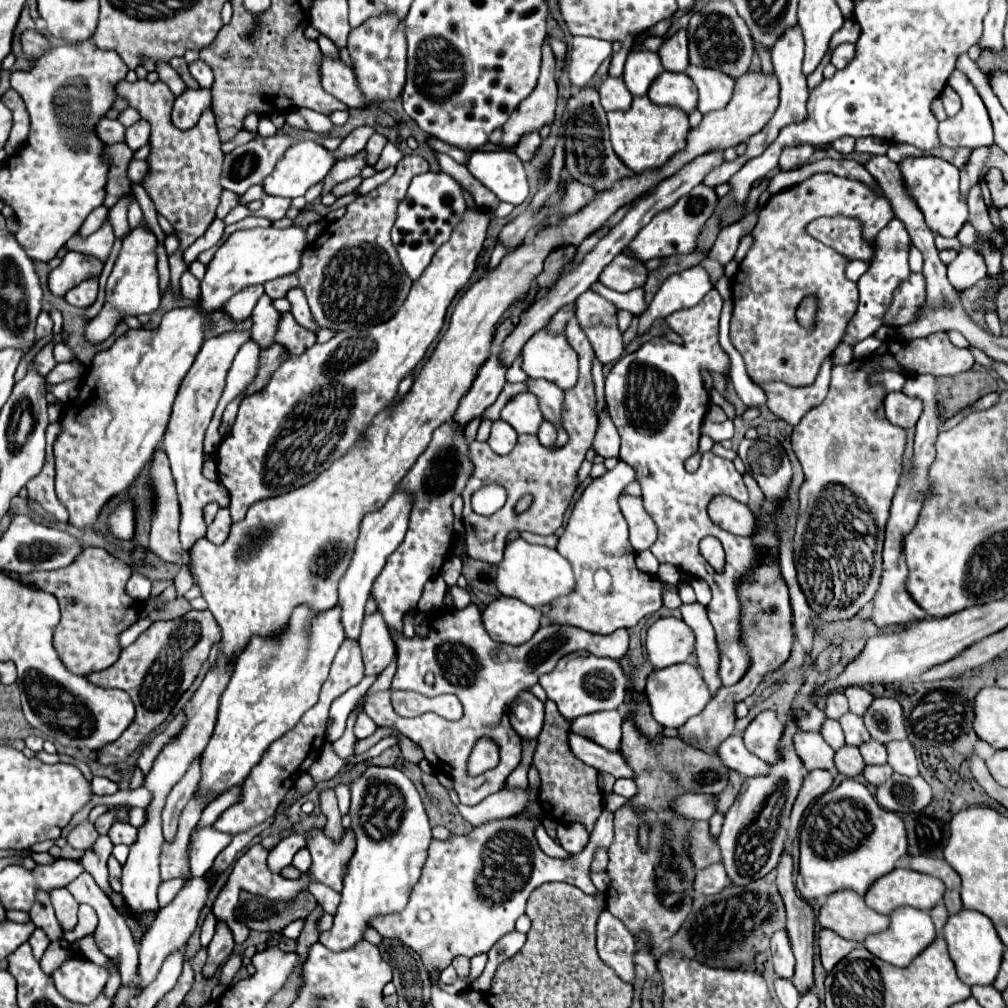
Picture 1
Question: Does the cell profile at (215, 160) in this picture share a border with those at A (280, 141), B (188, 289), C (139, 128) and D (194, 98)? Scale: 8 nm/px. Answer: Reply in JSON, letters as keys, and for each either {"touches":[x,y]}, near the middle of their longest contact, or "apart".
{"A":{"touches":[220,172]},"B":{"touches":[180,279]},"C":{"touches":[150,127]},"D":{"touches":[178,127]}}

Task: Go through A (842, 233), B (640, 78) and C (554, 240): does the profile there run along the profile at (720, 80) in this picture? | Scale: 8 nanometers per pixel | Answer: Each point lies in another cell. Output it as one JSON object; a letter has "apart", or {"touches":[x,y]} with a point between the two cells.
{"A":"apart","B":"apart","C":{"touches":[727,102]}}

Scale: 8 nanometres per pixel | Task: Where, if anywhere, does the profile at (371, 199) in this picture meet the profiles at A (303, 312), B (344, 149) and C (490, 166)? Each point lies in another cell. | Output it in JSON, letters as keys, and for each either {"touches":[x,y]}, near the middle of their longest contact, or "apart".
{"A":{"touches":[307,303]},"B":"apart","C":"apart"}

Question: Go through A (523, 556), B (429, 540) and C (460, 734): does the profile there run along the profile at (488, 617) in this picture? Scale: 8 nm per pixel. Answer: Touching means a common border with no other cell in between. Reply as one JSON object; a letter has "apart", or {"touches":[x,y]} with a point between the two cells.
{"A":{"touches":[521,601]},"B":"apart","C":{"touches":[503,642]}}

